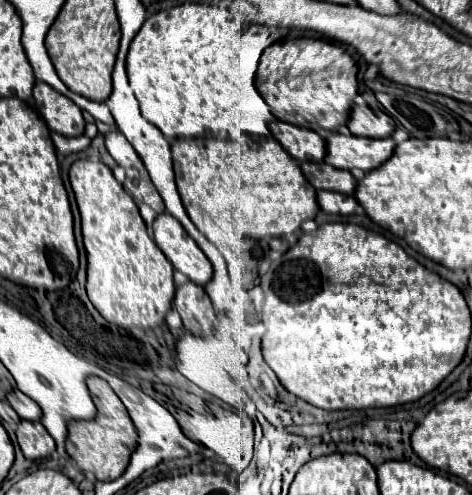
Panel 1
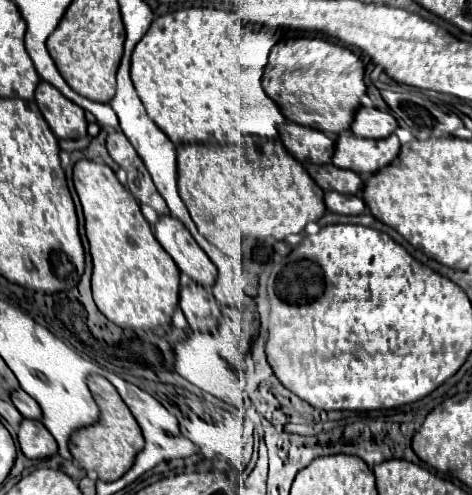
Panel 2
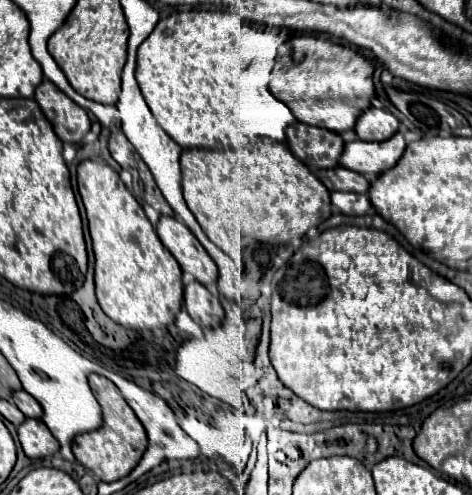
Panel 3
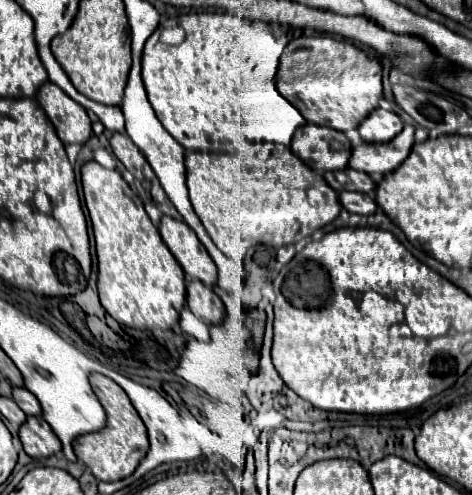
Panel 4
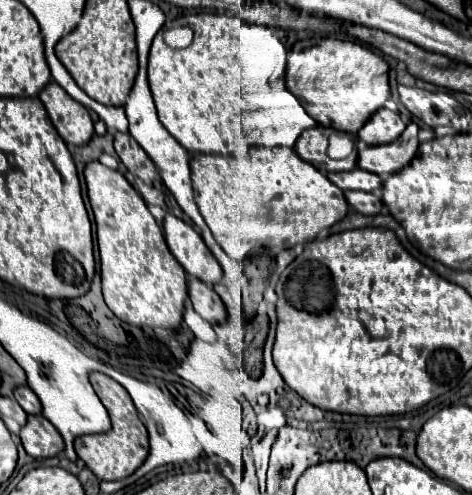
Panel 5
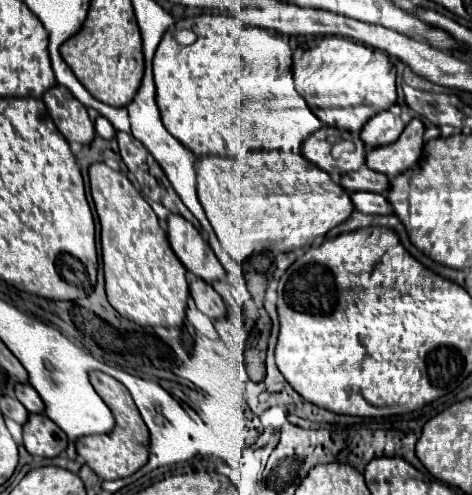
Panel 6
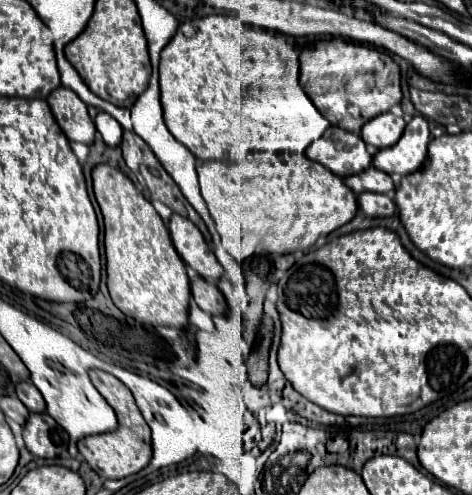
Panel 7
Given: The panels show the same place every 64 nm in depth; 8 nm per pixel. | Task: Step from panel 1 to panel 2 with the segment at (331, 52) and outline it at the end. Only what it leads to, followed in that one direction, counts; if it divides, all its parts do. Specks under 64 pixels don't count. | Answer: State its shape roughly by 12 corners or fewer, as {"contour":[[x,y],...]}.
{"contour":[[322,38],[278,42],[264,90],[290,122],[338,134],[366,64]]}

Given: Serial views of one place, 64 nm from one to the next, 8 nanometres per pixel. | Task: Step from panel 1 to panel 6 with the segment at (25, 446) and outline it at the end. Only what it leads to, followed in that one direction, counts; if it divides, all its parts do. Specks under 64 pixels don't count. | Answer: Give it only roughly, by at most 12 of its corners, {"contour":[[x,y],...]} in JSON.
{"contour":[[30,414],[24,446],[32,456],[54,458],[66,436],[46,414]]}

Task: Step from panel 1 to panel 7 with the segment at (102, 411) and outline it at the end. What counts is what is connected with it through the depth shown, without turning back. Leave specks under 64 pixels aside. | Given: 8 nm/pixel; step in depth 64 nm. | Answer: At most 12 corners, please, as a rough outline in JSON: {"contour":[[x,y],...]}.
{"contour":[[112,374],[90,380],[118,428],[86,436],[78,450],[100,478],[140,472],[150,428],[132,392]]}

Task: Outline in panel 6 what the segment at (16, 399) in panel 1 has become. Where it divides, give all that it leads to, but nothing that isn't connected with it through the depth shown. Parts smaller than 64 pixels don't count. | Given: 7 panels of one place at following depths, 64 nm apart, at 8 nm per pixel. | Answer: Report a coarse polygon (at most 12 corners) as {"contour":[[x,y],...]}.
{"contour":[[16,384],[16,398],[28,412],[44,412],[40,394],[30,384]]}

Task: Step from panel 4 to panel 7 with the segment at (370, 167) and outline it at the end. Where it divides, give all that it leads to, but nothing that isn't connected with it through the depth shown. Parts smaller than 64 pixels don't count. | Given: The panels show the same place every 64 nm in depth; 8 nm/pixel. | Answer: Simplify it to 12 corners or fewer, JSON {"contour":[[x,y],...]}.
{"contour":[[414,116],[396,146],[380,150],[374,166],[412,174],[428,156],[430,126]]}

